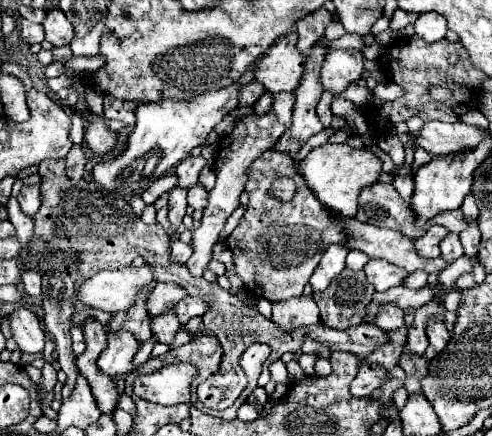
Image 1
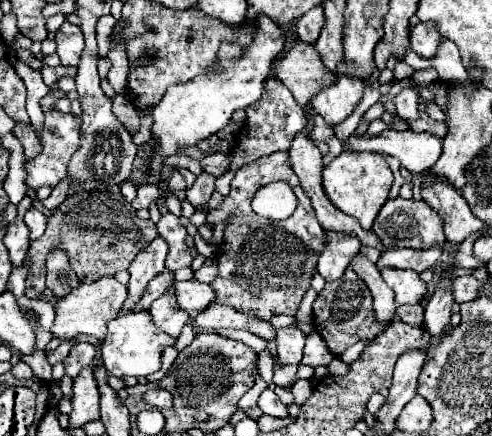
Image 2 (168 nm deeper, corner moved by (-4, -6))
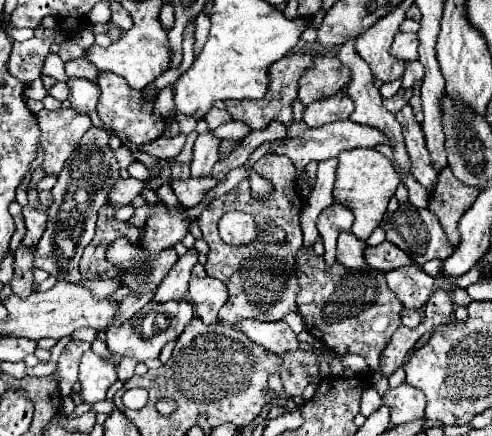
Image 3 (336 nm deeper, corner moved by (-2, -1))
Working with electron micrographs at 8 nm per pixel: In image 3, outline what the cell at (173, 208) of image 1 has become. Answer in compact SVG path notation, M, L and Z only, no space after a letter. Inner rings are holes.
M117 239L109 245L107 259L115 263L117 267L125 269L125 275L121 277L125 285L133 293L147 293L155 291L165 275L173 267L173 263L179 261L177 251L173 247L161 251L159 255L145 253L139 243L129 243L127 239ZM151 265L152 269L151 269ZM153 283L153 287L151 287Z

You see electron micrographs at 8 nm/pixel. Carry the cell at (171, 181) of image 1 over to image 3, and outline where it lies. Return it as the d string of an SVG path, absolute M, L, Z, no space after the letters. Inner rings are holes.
M119 179L109 195L109 199L115 203L115 207L123 207L123 205L129 205L137 195L141 195L141 191L145 189L145 181L139 181L139 179Z

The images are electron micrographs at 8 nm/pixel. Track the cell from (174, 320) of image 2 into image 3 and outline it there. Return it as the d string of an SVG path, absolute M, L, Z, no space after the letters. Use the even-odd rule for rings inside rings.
M187 251L175 265L173 269L165 275L161 285L155 291L155 301L165 303L165 301L181 301L189 289L189 277L191 269L197 263L195 251Z

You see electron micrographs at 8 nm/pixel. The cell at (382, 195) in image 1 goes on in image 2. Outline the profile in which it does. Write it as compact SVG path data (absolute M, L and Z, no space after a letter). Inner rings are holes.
M395 198L387 200L385 206L381 208L373 232L379 236L381 244L387 248L415 248L415 250L427 250L433 246L445 244L445 234L443 234L443 224L437 212L433 212L423 200L405 200L405 198Z

